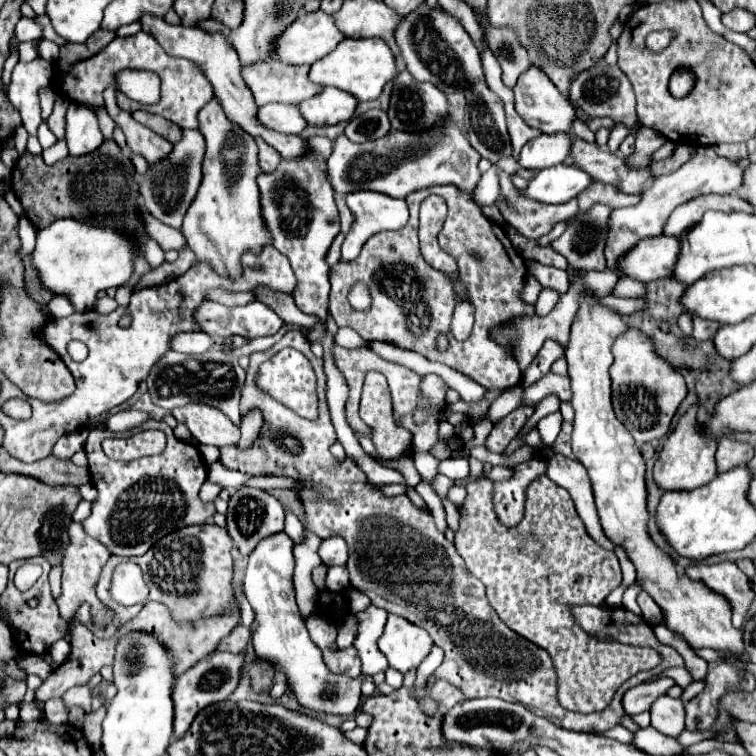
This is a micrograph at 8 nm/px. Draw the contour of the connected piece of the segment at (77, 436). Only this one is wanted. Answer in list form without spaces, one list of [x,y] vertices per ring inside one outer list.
[[[80,429],[80,431],[68,433],[68,435],[64,435],[64,437],[56,443],[56,447],[54,447],[52,453],[54,453],[56,457],[62,457],[62,459],[72,457],[76,451],[82,449],[86,437],[88,437],[88,429]]]

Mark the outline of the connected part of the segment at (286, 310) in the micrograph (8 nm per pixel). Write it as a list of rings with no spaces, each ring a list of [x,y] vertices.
[[[260,287],[260,291],[254,291],[254,293],[258,295],[258,301],[266,301],[266,305],[272,307],[278,317],[284,319],[284,323],[296,323],[296,325],[308,327],[308,329],[310,327],[314,329],[320,323],[318,317],[302,313],[290,295],[276,293],[276,291],[264,289],[264,287]]]

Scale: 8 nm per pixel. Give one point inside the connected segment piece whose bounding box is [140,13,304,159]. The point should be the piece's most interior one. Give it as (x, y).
(220, 64)

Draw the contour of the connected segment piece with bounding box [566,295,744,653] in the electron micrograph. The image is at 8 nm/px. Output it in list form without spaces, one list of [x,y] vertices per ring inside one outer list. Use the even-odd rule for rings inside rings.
[[[596,295],[580,297],[576,319],[572,321],[570,341],[566,347],[568,375],[572,381],[572,407],[576,411],[572,431],[572,451],[588,471],[600,525],[604,535],[620,545],[636,567],[636,581],[662,609],[664,625],[682,637],[690,647],[722,649],[730,653],[744,653],[742,635],[732,627],[732,609],[724,595],[704,587],[704,583],[678,575],[674,559],[662,551],[648,531],[648,489],[646,489],[646,463],[640,447],[632,435],[616,419],[610,401],[610,365],[612,343],[626,331],[624,319],[610,307],[602,305]]]

